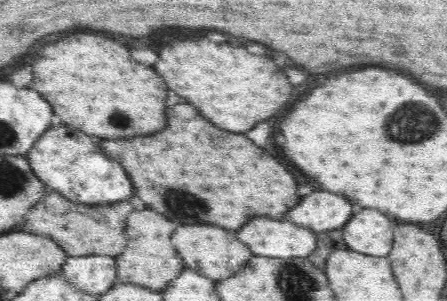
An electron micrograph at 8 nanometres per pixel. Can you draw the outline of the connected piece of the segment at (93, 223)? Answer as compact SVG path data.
M57 191L43 197L27 215L21 225L25 225L23 231L27 233L35 233L35 235L51 235L51 240L58 243L68 257L79 257L81 255L109 255L116 257L125 251L127 241L125 241L125 227L127 227L127 215L133 213L135 207L131 201L121 201L115 205L101 205L101 207L87 207L87 204L75 205L67 199L63 199L63 195L59 195Z

